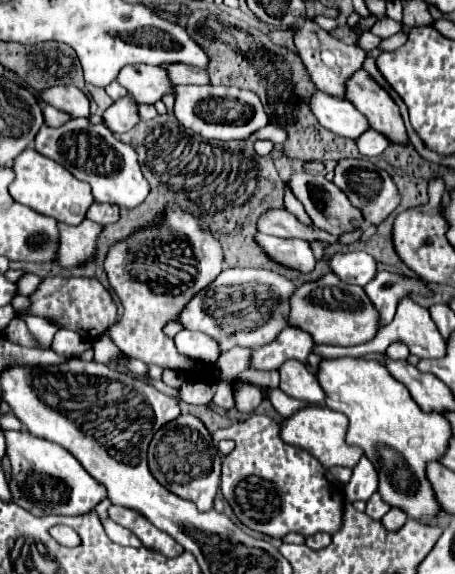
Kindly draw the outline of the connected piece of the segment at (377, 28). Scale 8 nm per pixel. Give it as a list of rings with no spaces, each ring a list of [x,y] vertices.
[[[382,18],[382,20],[378,20],[372,28],[370,28],[370,32],[372,34],[376,34],[376,36],[382,36],[382,38],[390,38],[390,36],[394,36],[396,32],[400,32],[402,30],[402,24],[400,22],[394,22],[392,18]]]

